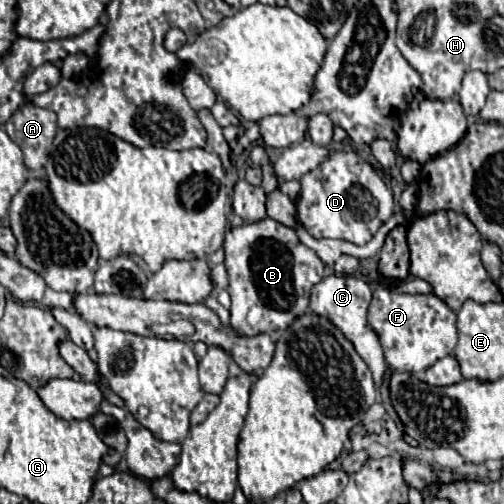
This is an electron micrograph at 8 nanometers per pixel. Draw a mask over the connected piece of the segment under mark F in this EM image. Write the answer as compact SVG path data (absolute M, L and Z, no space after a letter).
M383 288L373 290L369 324L381 340L385 360L399 372L423 372L439 358L453 354L457 344L455 312L433 294L395 294Z

